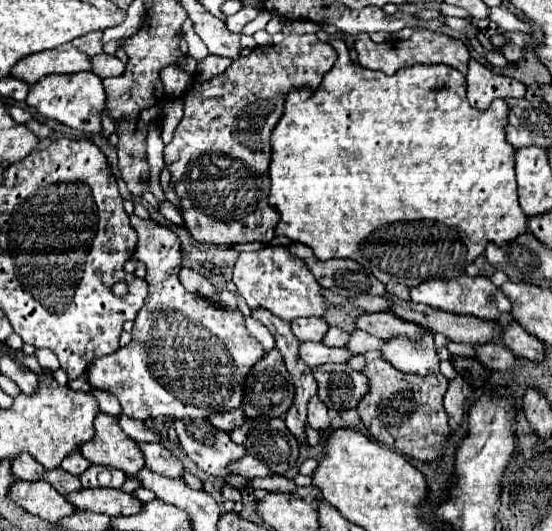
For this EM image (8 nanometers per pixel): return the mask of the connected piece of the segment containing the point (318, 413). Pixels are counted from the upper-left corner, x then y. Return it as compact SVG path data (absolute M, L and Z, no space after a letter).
M314 395L308 403L308 425L316 431L326 431L330 429L330 417L328 417L328 409L326 405Z

